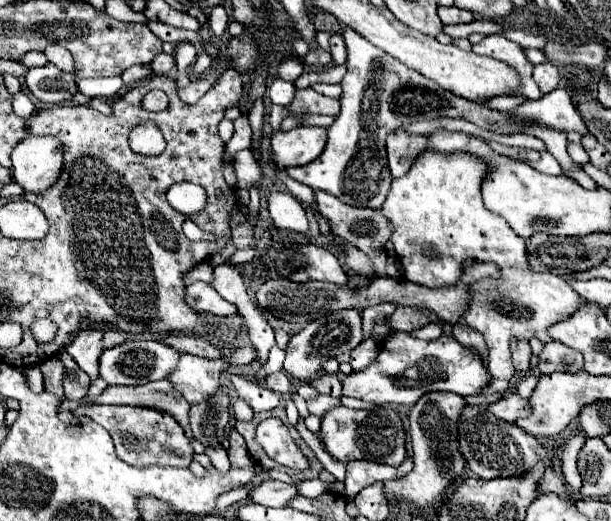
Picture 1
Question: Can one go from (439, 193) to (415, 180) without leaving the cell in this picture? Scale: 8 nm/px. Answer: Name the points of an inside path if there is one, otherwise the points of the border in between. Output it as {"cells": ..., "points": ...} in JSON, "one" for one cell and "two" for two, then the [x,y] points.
{"cells":"one","points":[[423,191]]}

